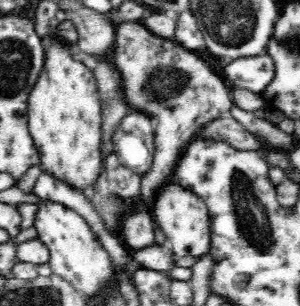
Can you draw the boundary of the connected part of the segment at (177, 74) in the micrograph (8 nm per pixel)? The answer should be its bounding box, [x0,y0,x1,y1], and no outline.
[108,21,233,218]

